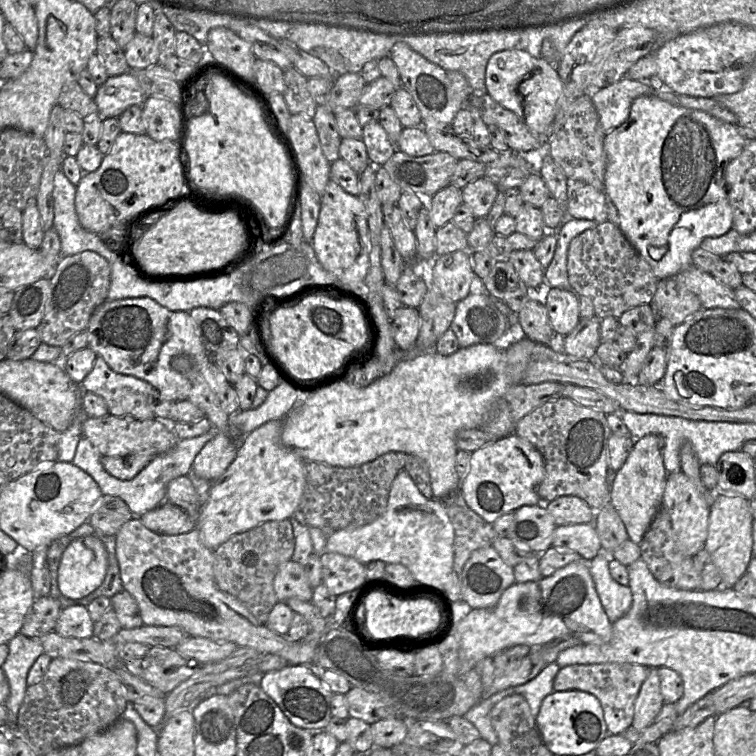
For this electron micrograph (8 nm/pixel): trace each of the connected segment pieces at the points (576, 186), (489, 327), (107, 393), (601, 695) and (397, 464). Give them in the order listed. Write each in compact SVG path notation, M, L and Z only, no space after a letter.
M567 179L567 217L601 224L607 221L607 196L604 191L575 179Z
M476 287L466 298L456 303L450 330L456 334L461 348L467 348L476 344L494 344L504 336L508 328L509 317L481 287Z
M97 356L92 370L82 381L81 386L85 392L101 396L111 415L131 416L139 420L155 418L153 390L156 389L144 380L114 372L100 356Z
M631 663L573 664L560 668L554 691L579 690L590 693L600 701L609 734L624 733L632 724L634 704L639 690L651 668Z
M389 452L361 466L343 468L318 462L306 462L306 486L293 517L306 526L314 526L326 536L341 530L371 523L386 510L393 480L404 470L408 454Z

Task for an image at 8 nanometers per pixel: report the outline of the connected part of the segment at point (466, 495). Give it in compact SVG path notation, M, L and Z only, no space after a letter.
M513 433L472 452L470 471L461 482L460 491L467 505L486 522L493 524L502 515L515 512L522 506L542 503L538 486L544 476L541 453L529 441Z

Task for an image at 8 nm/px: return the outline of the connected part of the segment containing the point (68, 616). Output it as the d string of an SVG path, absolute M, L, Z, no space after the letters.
M75 605L61 610L54 631L68 638L93 637L94 621L85 606Z

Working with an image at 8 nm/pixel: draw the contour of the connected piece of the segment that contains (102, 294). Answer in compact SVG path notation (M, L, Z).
M95 252L62 255L50 279L50 296L44 317L36 328L41 341L61 348L72 336L85 331L93 312L107 299L110 278L107 260Z

